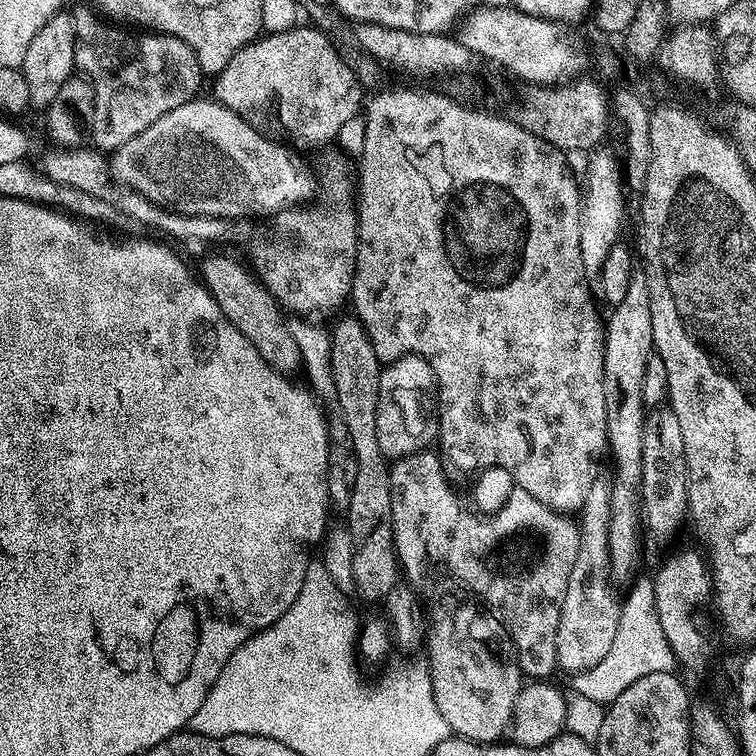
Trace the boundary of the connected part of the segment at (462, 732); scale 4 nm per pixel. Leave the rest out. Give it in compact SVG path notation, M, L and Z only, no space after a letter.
M481 659L480 672L476 676L476 664L468 660L464 664L464 676L451 680L444 672L436 672L432 678L432 693L438 710L442 710L442 718L446 718L449 729L457 737L475 740L478 744L491 744L505 735L512 723L512 713L516 706L516 698L522 691L519 678L511 677L508 682L505 671L498 669L495 661Z

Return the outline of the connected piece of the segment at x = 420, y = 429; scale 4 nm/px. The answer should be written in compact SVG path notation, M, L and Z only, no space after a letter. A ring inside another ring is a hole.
M405 354L381 371L378 394L378 446L386 458L403 458L425 451L440 430L438 385L431 363L422 356Z

